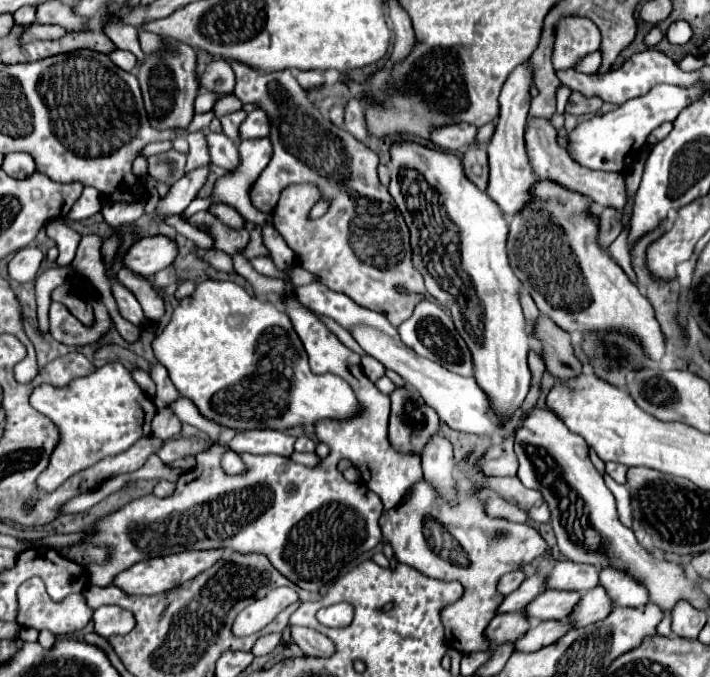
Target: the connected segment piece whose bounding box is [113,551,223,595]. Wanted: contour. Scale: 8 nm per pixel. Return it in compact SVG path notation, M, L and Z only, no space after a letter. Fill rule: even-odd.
M183 551L183 553L167 555L167 557L153 557L153 559L147 559L147 561L139 561L133 567L121 571L113 579L113 585L123 589L127 595L157 595L157 593L165 593L165 591L169 591L169 589L193 579L201 571L209 569L213 563L217 563L221 559L221 553L223 551Z

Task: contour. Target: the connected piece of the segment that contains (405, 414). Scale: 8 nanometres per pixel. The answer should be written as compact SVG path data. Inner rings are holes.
M405 389L391 393L391 417L389 417L389 443L399 453L423 455L425 445L437 435L441 421L437 413L423 403L421 395Z

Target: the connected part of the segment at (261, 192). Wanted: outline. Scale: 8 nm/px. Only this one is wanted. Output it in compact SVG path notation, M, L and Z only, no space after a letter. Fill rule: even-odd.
M213 59L207 65L205 73L201 75L201 87L209 93L221 93L221 95L235 93L243 103L253 103L255 107L267 113L271 123L269 135L275 137L275 149L273 149L273 159L259 175L257 183L251 187L251 203L255 209L263 213L273 213L277 207L277 211L273 213L273 225L281 233L281 237L289 237L289 247L299 259L299 265L305 271L313 273L317 277L317 283L329 287L331 291L345 293L349 299L353 299L357 305L365 309L385 315L393 327L409 319L415 305L425 297L425 285L423 285L421 273L413 267L413 261L411 261L409 229L393 197L377 177L377 159L369 161L369 147L357 141L349 131L343 131L341 127L333 125L321 113L321 109L307 97L305 89L295 81L289 69L263 75L261 71L253 71L251 67L245 67L239 63L229 65L225 59ZM295 183L313 183L321 193L315 191L313 185L289 187ZM319 199L329 199L329 211L323 217L311 221L307 213Z

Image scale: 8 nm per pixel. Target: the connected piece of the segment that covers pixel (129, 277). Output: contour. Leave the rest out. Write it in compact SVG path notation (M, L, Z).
M123 267L119 273L117 273L117 279L133 291L133 295L137 295L137 301L141 303L143 307L143 313L147 319L151 321L159 321L165 313L165 303L163 303L163 297L153 289L153 283L143 279L143 277L137 277L133 271L129 271L127 267Z

